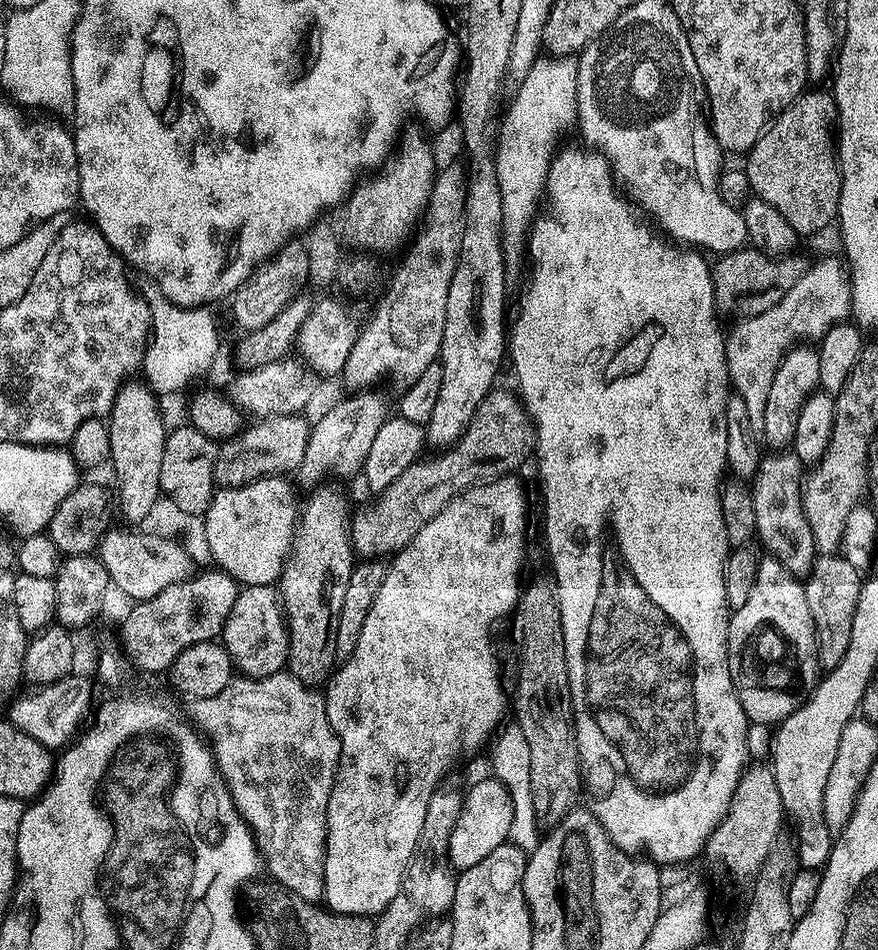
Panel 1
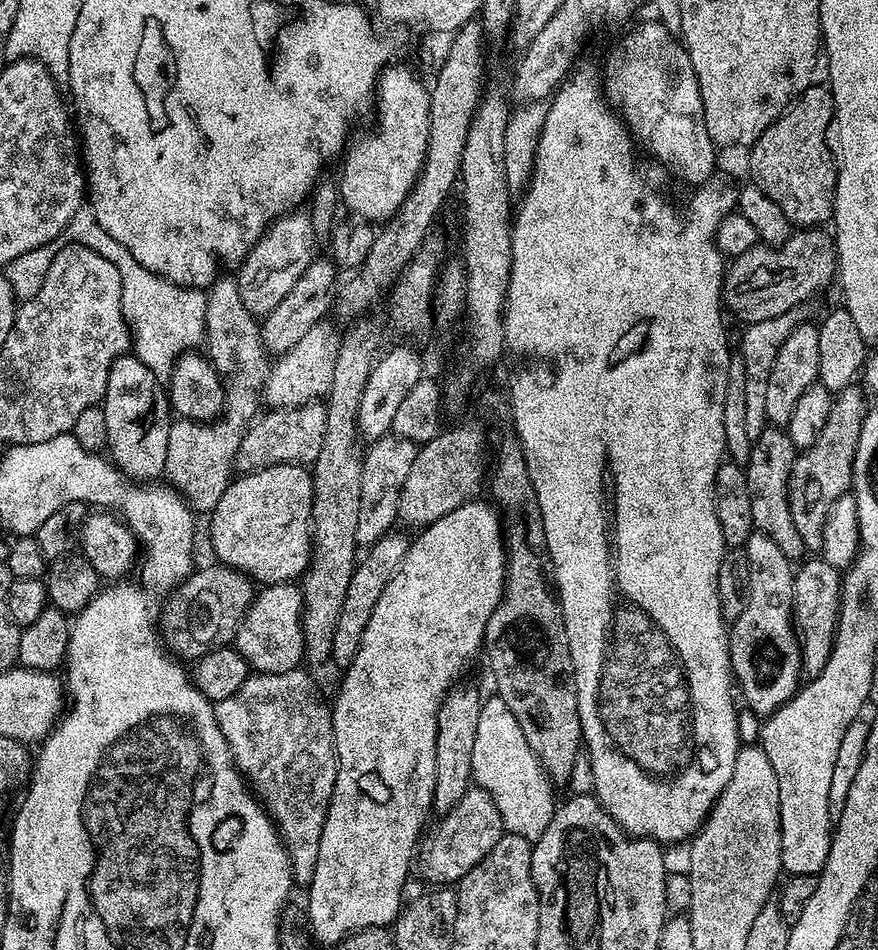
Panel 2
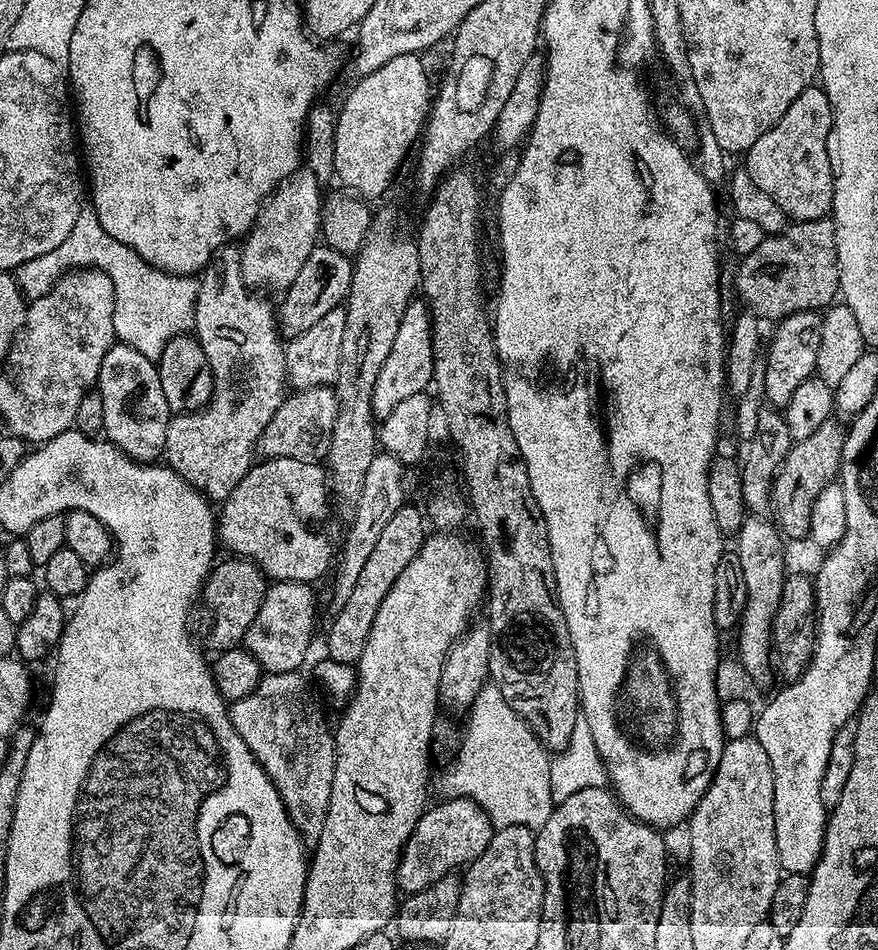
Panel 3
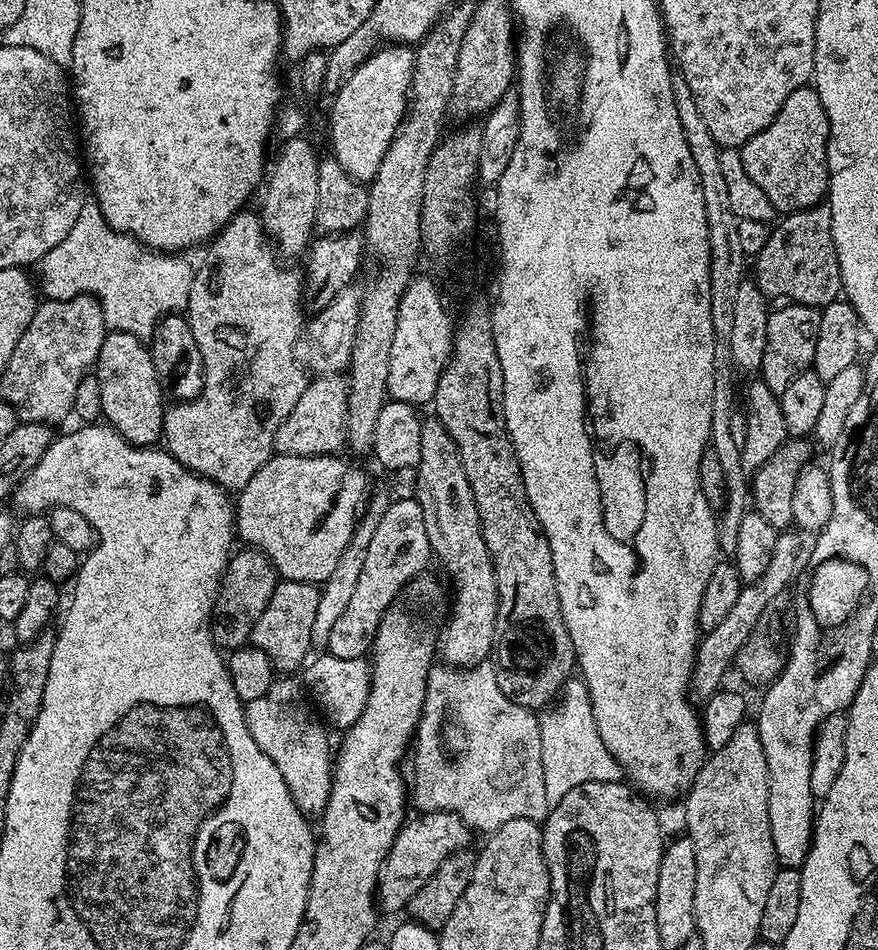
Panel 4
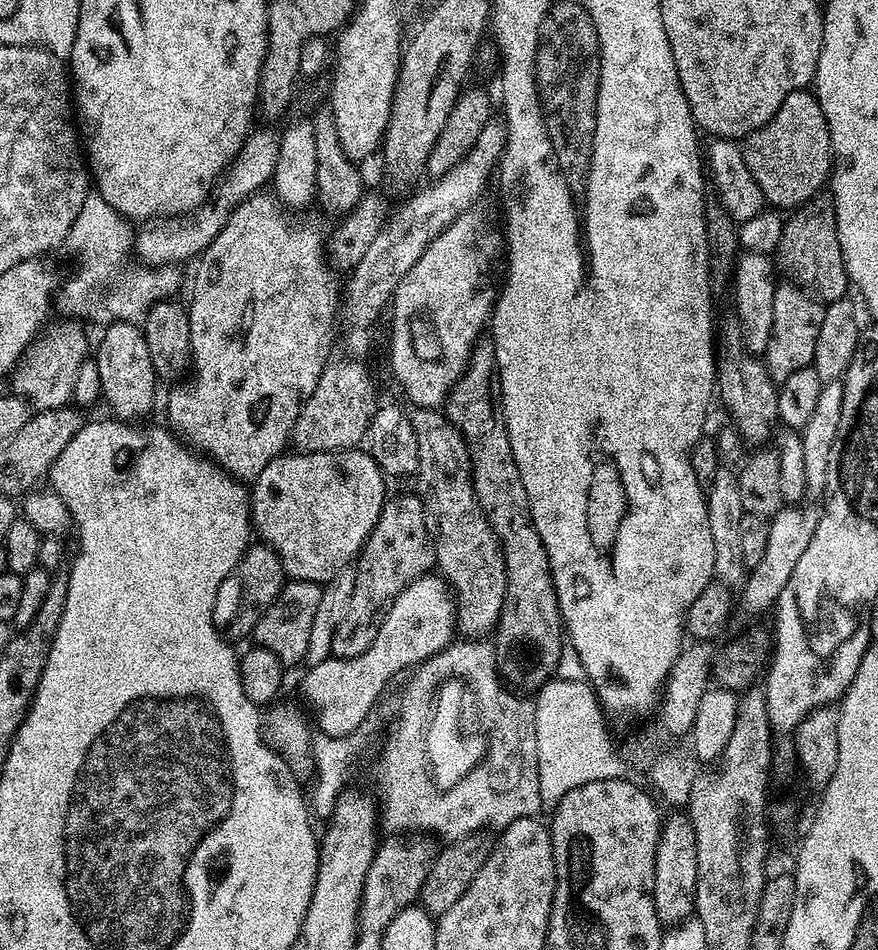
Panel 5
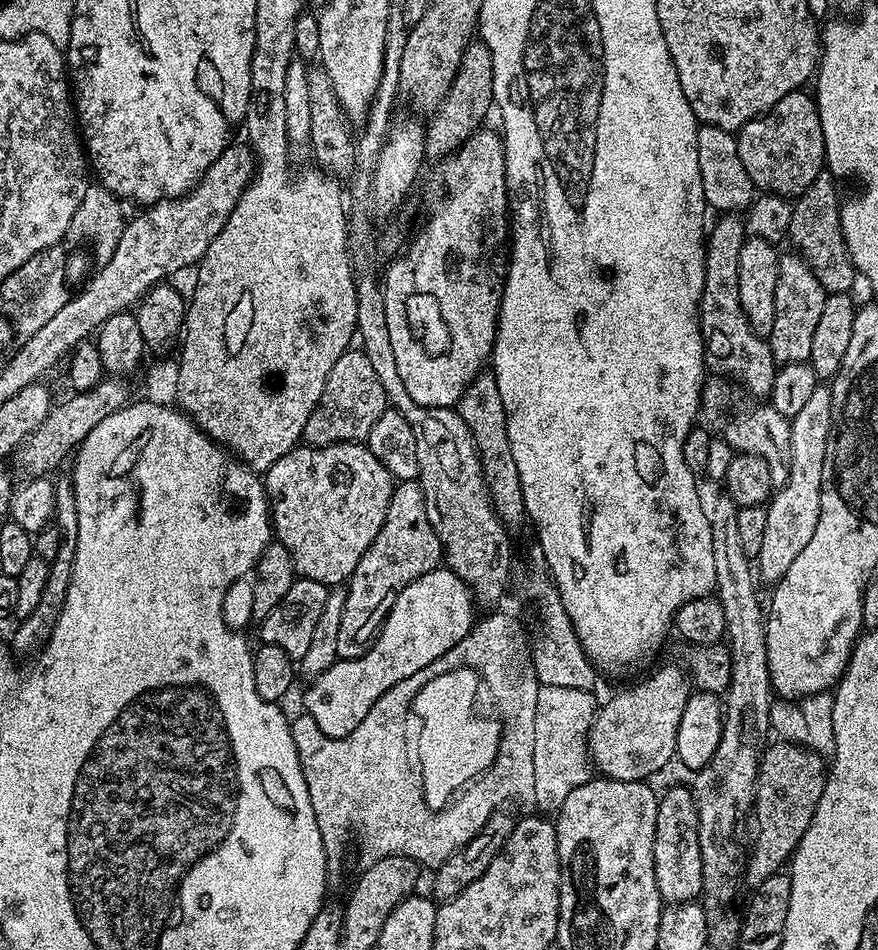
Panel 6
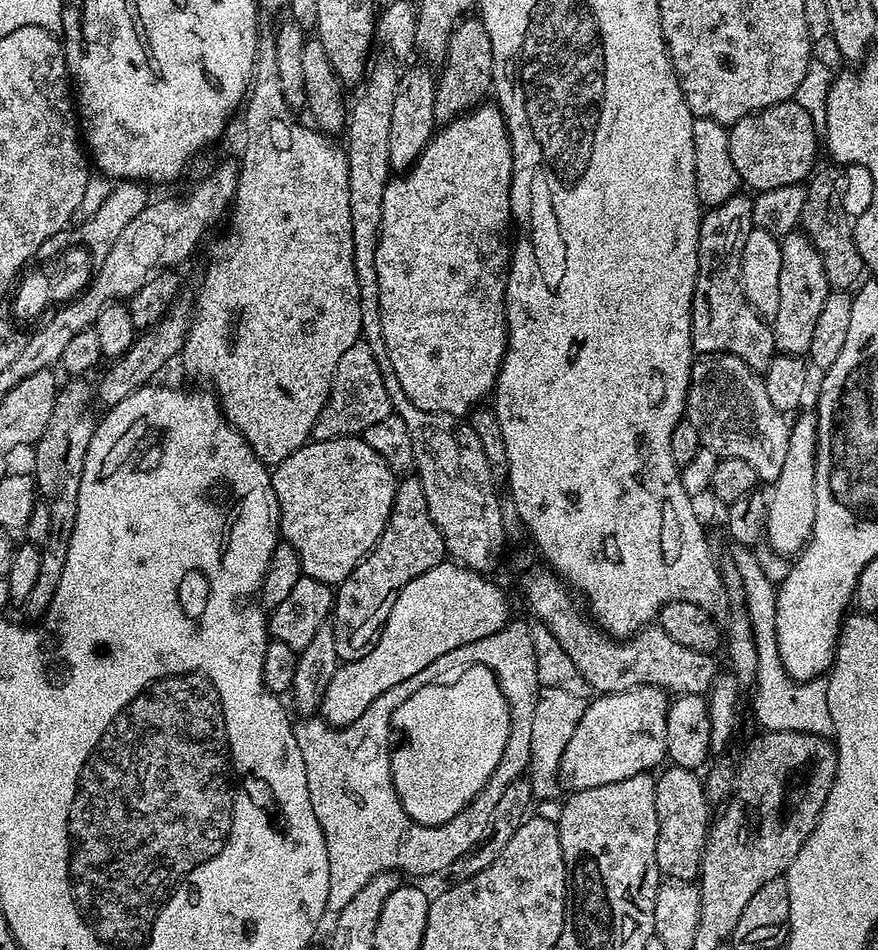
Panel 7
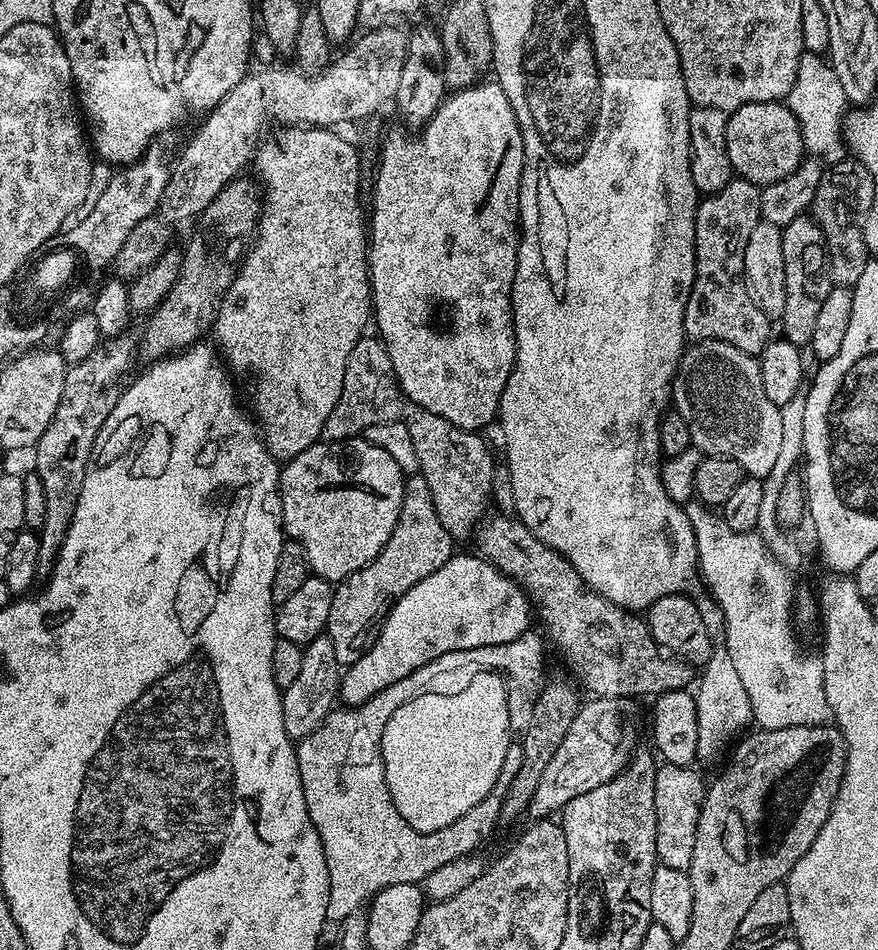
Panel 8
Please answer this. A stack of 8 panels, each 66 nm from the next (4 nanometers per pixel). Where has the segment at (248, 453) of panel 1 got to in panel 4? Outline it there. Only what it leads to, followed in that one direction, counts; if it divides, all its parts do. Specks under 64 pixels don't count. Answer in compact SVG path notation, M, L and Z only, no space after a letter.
M343 375L316 376L298 398L298 406L278 426L275 451L282 456L330 456L346 444L348 382Z

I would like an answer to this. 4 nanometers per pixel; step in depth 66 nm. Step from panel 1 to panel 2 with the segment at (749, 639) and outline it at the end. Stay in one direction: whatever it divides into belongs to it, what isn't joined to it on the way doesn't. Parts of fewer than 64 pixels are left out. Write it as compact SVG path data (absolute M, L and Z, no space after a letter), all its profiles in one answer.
M753 531L743 547L746 554L746 566L750 568L748 579L748 597L746 610L731 621L728 634L728 662L731 675L738 685L738 692L744 695L747 711L755 712L761 718L767 718L771 712L777 712L786 701L801 687L802 665L800 662L800 638L792 618L792 599L794 598L793 561L778 550L774 538L765 532Z

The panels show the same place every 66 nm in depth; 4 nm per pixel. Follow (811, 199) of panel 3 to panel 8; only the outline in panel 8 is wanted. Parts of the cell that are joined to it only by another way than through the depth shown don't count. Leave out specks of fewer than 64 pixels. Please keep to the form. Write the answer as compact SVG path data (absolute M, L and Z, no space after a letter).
M779 100L754 102L731 112L726 122L726 154L733 173L757 186L782 182L806 158L798 122L787 103Z

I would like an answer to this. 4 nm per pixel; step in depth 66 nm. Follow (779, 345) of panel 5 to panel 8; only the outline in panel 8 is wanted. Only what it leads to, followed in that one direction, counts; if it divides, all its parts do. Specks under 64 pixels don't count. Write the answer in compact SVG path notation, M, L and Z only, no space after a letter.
M811 215L794 218L782 230L782 262L786 266L786 306L778 328L783 339L797 346L811 345L814 326L826 294L834 287L832 275L828 273L828 254L824 245L824 235Z

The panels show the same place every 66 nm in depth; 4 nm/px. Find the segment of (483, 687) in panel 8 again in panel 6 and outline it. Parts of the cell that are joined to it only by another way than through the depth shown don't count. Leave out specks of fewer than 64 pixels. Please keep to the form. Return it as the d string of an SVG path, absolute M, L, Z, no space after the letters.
M464 667L462 672L454 672L448 676L438 678L418 698L418 712L426 714L426 725L418 726L418 738L416 736L416 760L418 771L421 775L421 788L424 801L432 811L443 808L462 789L480 776L492 765L497 756L497 748L500 745L500 723L497 719L475 716L474 700L476 692L480 690L479 676L472 668Z

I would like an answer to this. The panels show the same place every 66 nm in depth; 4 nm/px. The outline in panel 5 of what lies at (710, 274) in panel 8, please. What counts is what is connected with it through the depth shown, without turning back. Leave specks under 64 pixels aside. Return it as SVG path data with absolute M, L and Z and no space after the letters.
M735 322L719 325L716 349L716 388L718 396L724 399L726 407L732 411L734 424L747 443L760 446L768 435L773 435L780 415L778 414L779 387L772 381L763 359L757 353L750 352L740 333L740 326Z

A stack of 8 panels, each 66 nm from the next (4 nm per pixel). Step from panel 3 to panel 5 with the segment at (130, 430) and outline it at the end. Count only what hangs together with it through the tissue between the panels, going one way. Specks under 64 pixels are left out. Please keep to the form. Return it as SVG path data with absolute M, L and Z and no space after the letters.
M122 322L109 323L100 345L95 345L94 359L98 375L102 378L102 400L112 407L111 415L125 422L143 421L143 416L156 404L156 384L158 377L150 362L150 350L146 350L144 329L139 324Z

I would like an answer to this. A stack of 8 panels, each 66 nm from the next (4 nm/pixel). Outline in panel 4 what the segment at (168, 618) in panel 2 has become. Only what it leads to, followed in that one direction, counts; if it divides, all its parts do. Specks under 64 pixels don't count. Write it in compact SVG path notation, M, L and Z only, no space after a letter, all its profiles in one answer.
M247 546L233 551L228 557L228 565L224 567L224 576L220 579L220 590L214 601L214 619L212 621L212 639L217 648L231 650L243 648L251 641L254 622L262 618L262 610L266 610L270 598L278 583L276 567L274 567L257 548Z

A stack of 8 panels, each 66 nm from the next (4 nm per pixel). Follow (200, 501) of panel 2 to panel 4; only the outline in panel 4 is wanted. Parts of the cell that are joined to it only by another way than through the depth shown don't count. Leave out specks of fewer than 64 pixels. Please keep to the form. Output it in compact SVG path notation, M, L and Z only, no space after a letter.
M241 210L233 216L232 221L207 245L208 253L204 256L204 265L201 268L199 265L195 269L196 277L190 286L186 315L190 330L194 330L194 339L198 341L198 350L202 350L204 385L198 398L173 403L165 411L162 433L163 447L175 460L182 462L182 466L186 466L197 476L205 476L206 479L213 480L219 488L232 494L239 494L246 486L246 482L250 482L250 478L254 478L254 474L258 474L258 470L262 470L264 463L272 459L276 447L278 426L282 426L282 422L290 414L290 410L294 410L294 406L298 406L298 398L302 398L302 394L308 389L310 383L309 373L302 367L296 355L296 345L299 344L306 327L306 308L302 303L304 282L301 273L295 272L292 268L280 268L279 262L281 263L281 261L278 259L277 249L270 243L268 233L264 231L264 225L260 223L259 215L255 211L248 211Z

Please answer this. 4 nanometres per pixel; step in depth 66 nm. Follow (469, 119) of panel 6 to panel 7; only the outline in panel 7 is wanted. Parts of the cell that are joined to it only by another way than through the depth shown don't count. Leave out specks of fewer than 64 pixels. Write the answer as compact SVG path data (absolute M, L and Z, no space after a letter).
M464 18L454 26L450 34L448 49L442 61L444 69L438 72L436 93L434 94L434 118L443 126L457 116L472 111L477 104L485 103L492 92L492 71L494 70L494 50L490 46L490 34L478 18Z

